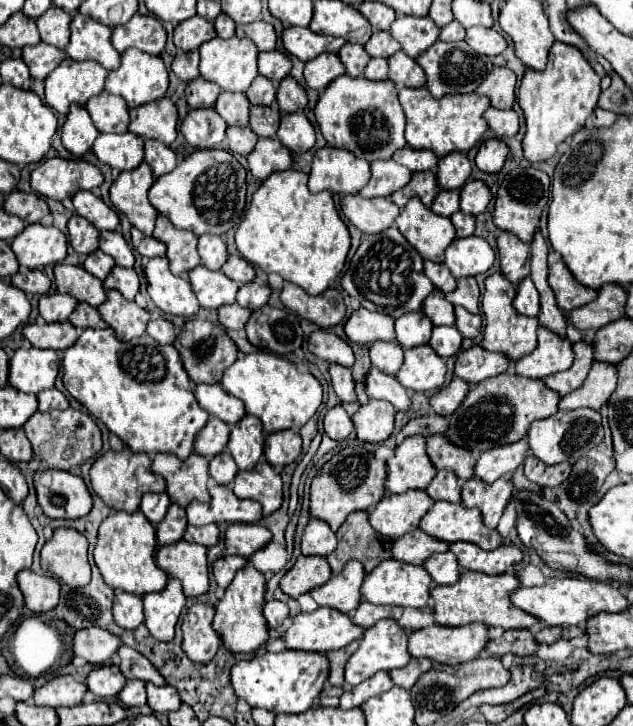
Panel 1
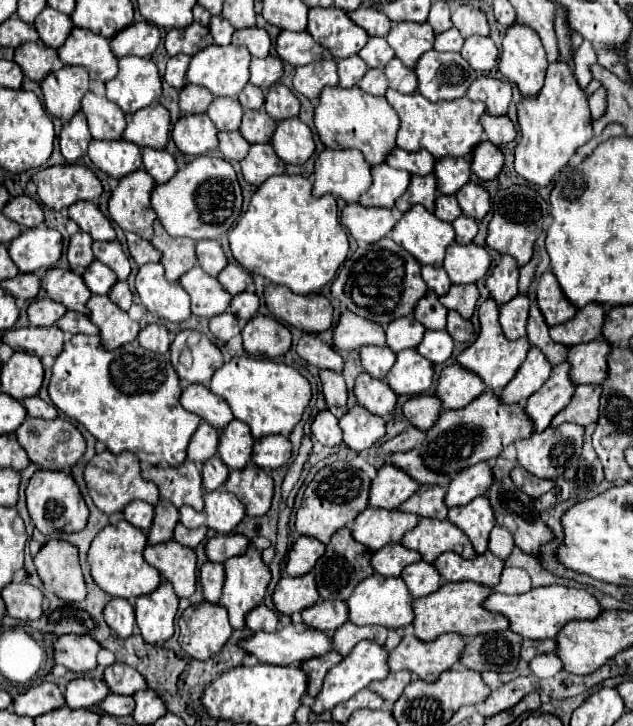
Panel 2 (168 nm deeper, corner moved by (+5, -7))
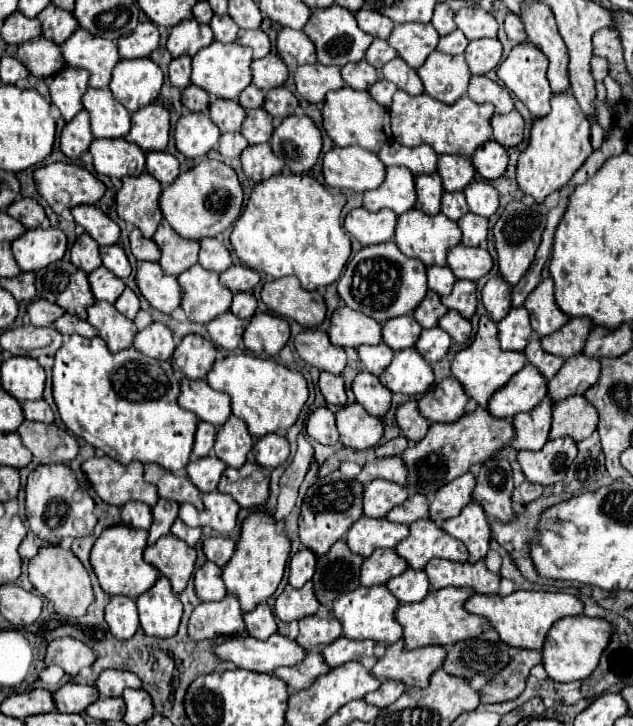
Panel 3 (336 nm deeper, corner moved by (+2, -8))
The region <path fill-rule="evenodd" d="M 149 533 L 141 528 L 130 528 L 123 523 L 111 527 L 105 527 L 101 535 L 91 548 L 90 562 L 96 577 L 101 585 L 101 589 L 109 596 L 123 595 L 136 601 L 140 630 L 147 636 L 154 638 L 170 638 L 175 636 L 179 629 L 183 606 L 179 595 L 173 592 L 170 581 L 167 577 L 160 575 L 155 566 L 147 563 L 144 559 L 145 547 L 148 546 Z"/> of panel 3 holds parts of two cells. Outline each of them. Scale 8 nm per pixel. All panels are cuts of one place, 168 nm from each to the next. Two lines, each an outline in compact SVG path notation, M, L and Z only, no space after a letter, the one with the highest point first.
M123 523L105 527L91 548L90 562L101 589L109 596L123 595L136 601L141 594L151 590L160 577L159 570L144 559L149 533L141 528L130 528Z
M160 575L151 590L136 599L140 630L154 638L170 638L179 629L183 606L167 577Z

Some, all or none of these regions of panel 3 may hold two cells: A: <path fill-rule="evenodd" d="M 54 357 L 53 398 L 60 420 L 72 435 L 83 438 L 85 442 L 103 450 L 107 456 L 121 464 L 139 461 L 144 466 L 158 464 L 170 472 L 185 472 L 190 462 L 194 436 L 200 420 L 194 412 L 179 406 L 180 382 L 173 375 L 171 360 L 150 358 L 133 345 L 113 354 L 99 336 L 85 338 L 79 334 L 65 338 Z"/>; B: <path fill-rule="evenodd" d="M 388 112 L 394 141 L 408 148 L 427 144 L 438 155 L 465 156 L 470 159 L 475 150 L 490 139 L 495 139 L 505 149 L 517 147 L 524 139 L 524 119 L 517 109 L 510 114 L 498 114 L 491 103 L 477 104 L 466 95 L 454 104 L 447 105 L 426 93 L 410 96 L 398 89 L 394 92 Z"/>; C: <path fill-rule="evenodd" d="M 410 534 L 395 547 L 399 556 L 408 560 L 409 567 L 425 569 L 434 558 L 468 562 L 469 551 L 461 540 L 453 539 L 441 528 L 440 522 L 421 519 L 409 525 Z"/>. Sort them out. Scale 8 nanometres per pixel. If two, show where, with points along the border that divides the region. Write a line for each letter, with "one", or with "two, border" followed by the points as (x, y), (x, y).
A: one
B: two, border (495, 112), (489, 120), (492, 138)
C: one

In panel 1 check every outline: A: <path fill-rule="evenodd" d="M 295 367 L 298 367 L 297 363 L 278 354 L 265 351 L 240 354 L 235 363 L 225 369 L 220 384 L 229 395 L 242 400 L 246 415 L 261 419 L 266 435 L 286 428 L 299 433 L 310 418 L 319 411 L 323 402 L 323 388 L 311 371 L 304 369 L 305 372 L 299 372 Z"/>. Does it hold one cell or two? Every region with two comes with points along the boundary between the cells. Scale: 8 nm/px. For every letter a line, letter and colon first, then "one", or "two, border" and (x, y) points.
A: one

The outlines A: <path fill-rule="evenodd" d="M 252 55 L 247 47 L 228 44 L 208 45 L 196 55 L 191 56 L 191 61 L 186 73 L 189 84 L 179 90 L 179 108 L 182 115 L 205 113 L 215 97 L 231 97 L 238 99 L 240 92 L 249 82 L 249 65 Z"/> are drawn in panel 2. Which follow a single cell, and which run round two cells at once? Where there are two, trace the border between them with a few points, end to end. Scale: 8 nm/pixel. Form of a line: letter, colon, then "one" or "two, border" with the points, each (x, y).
A: two, border (189, 83), (203, 85), (215, 96)

